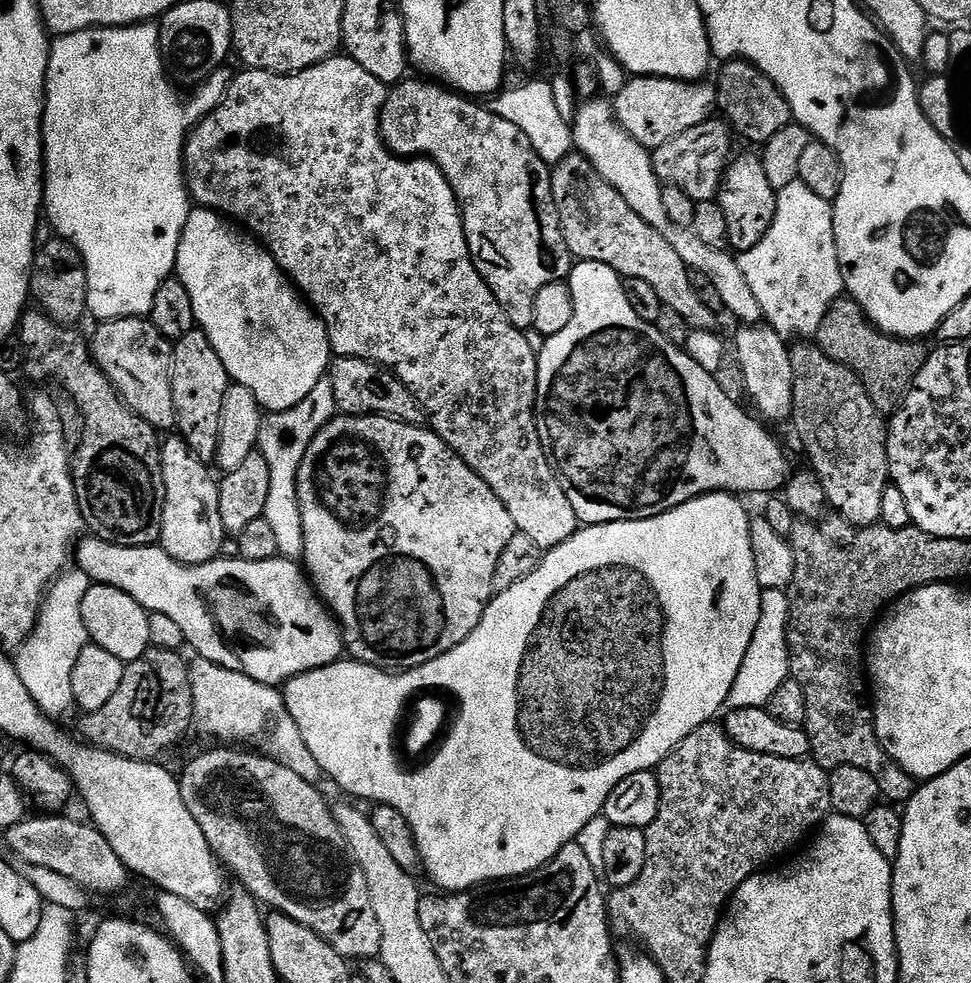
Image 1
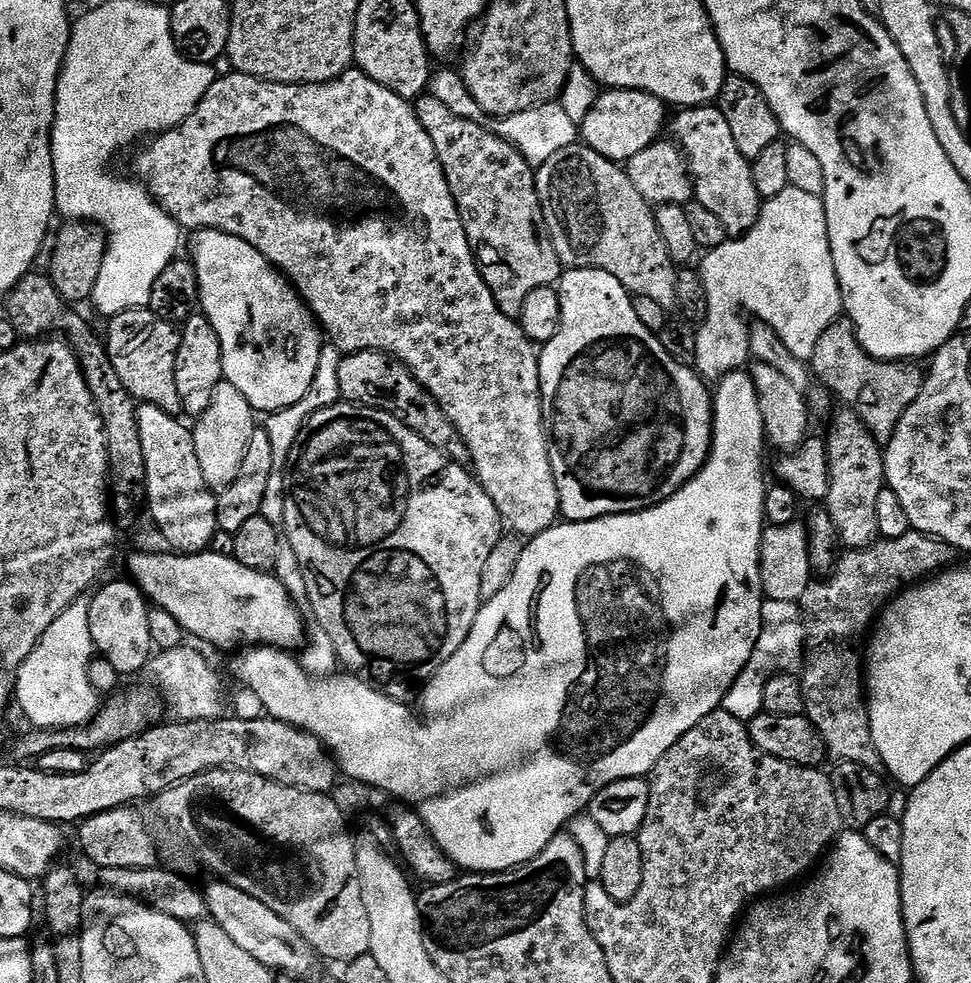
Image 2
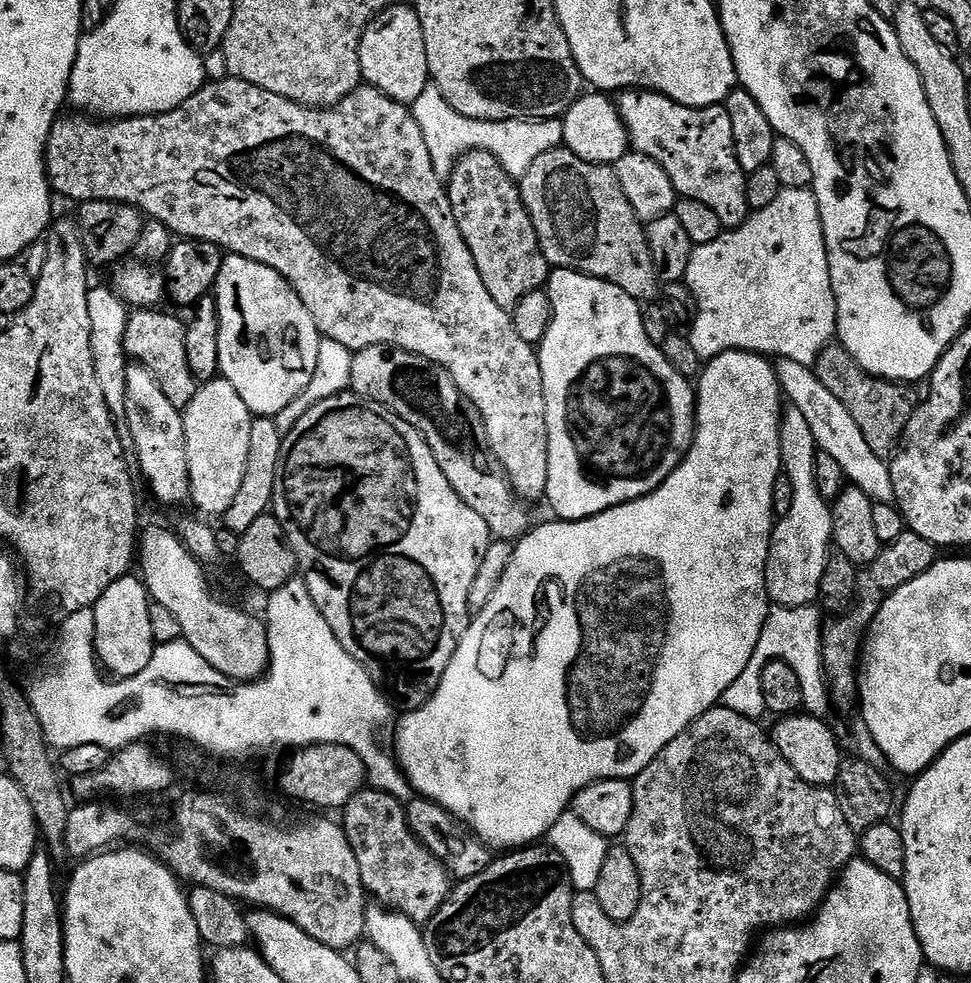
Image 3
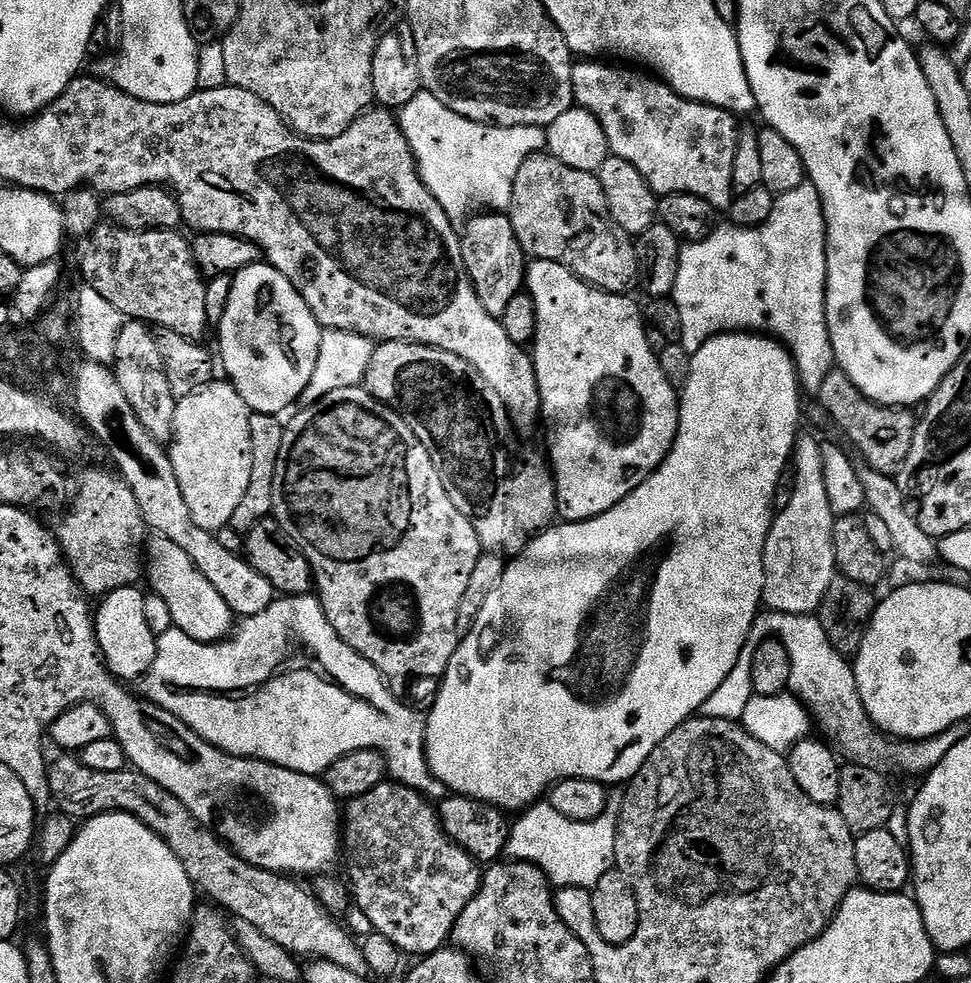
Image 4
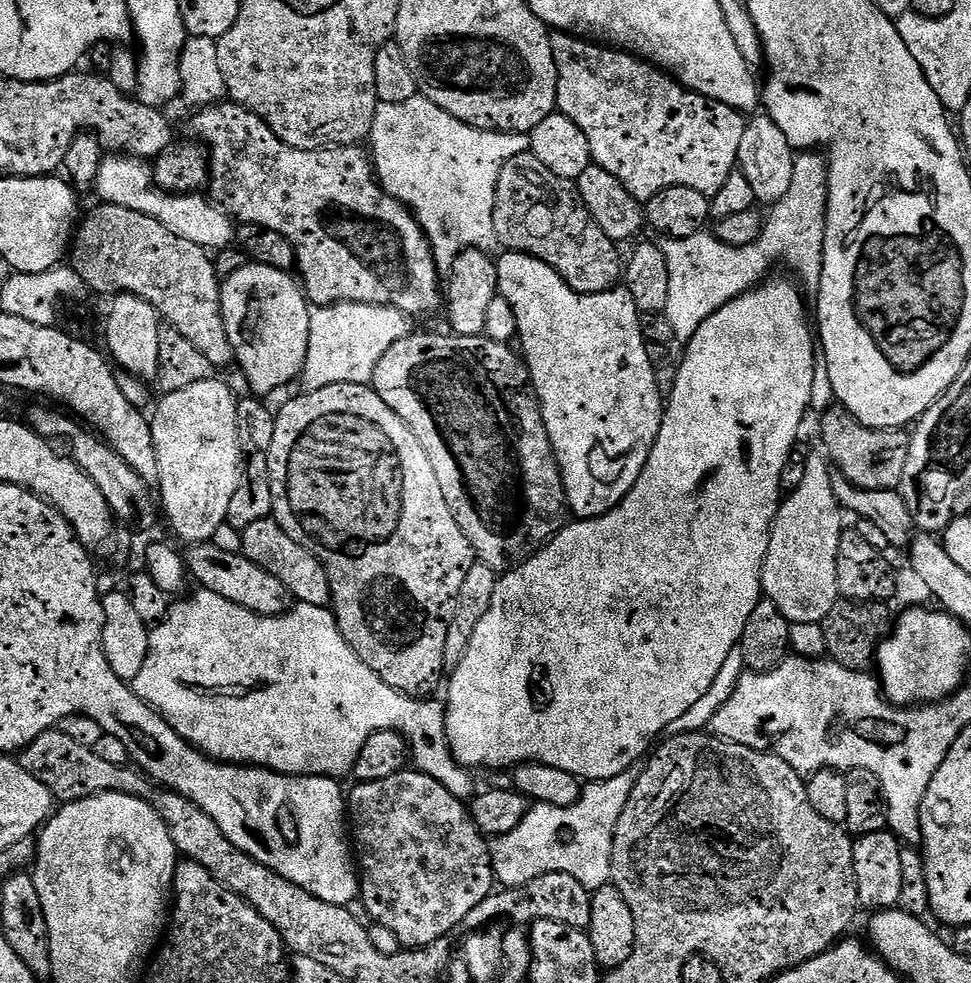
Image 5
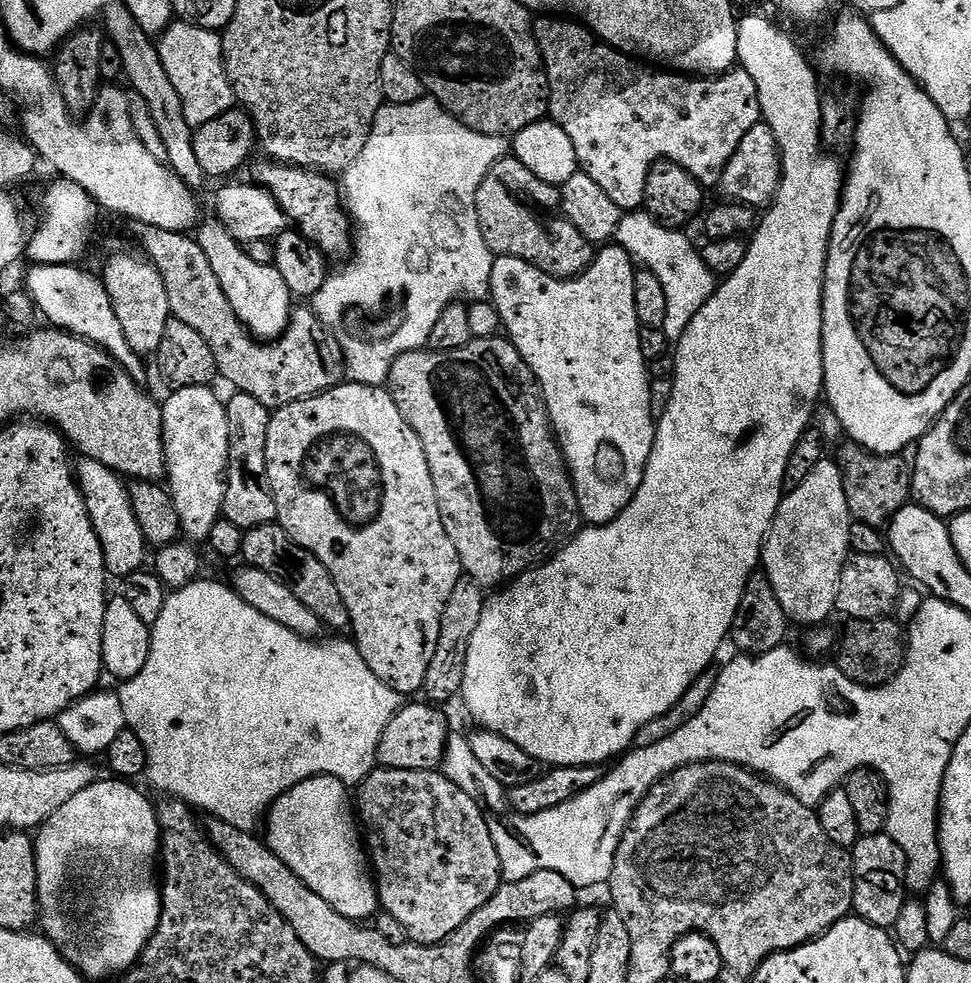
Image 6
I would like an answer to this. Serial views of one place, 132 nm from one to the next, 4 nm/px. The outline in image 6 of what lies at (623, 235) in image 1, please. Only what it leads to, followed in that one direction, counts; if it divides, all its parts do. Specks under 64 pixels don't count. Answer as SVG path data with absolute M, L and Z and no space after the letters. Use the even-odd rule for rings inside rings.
M511 154L496 161L486 178L482 178L482 186L478 186L476 195L476 209L486 246L490 246L493 257L522 258L530 266L550 274L556 280L573 280L575 276L581 276L592 265L594 246L569 220L547 220L546 217L531 212L512 193L523 186L524 180L526 181L526 173L522 162L518 162Z

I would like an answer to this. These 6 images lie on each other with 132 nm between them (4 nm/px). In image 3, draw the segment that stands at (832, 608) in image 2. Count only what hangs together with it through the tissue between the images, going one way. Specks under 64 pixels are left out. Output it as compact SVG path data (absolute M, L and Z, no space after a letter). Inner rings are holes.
M907 530L890 545L881 547L878 558L873 564L867 565L858 576L858 599L850 612L844 613L828 621L823 625L824 637L822 638L822 666L824 678L828 686L830 704L833 709L855 709L860 695L860 681L858 669L860 667L860 653L868 628L872 625L872 619L878 614L882 602L894 594L906 582L918 578L918 574L926 574L930 566L938 559L936 545L926 542L918 534Z

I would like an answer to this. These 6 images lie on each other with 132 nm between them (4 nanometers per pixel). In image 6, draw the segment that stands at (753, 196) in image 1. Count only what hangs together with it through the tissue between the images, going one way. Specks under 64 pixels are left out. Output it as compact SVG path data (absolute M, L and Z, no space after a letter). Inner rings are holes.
M552 14L541 15L535 21L534 31L540 53L544 59L544 73L548 75L548 112L550 119L558 126L562 126L562 130L566 130L566 135L570 137L570 142L574 142L574 154L578 154L580 171L585 172L590 178L594 178L594 182L598 182L598 186L602 186L603 192L613 200L614 206L618 206L624 212L635 212L643 209L646 178L650 174L650 170L660 160L669 160L678 166L682 166L699 184L703 184L705 189L715 189L719 185L730 158L734 158L734 150L738 150L738 142L742 142L742 138L746 138L746 134L750 134L750 130L754 130L754 126L761 123L758 86L754 86L754 78L750 78L750 74L746 74L746 70L742 67L736 66L730 72L722 72L718 76L703 78L671 70L661 70L651 63L641 62L629 53L619 52L616 48L612 48L605 40L599 40L591 28L584 27L575 19L557 18Z

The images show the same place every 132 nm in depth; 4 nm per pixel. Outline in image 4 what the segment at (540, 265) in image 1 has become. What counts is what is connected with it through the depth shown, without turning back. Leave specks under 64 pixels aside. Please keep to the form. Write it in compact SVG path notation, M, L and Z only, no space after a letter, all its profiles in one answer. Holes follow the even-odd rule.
M488 210L480 215L484 216L473 215L463 225L460 238L462 262L482 306L486 306L490 315L499 318L510 303L510 298L514 298L525 287L526 253L507 215L496 210Z

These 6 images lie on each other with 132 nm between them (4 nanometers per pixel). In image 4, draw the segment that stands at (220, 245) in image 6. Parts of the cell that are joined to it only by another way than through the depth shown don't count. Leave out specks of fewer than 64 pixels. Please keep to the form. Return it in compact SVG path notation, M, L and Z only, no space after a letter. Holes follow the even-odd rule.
M267 262L251 264L242 269L241 272L232 276L232 289L230 290L230 298L226 302L226 310L222 314L222 318L218 322L220 328L220 356L218 352L218 360L224 363L223 375L238 390L238 394L242 394L242 398L246 402L246 406L253 413L261 412L267 416L280 416L293 403L299 401L302 390L306 388L306 382L310 382L310 374L314 374L314 362L318 362L318 346L320 345L321 327L320 323L314 318L314 314L310 310L310 306L306 306L306 302L302 298L302 294L298 294L298 290L294 290L294 286L290 286L290 278L286 278L282 274L278 274L278 270Z

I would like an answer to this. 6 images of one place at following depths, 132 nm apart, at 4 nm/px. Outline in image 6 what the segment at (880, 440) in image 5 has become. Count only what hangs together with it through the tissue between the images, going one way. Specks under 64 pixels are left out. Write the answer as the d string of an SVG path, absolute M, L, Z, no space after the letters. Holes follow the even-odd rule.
M844 442L839 445L838 463L844 476L846 502L853 521L883 529L898 510L909 503L912 491L912 468L903 455L879 456L868 452L861 444Z

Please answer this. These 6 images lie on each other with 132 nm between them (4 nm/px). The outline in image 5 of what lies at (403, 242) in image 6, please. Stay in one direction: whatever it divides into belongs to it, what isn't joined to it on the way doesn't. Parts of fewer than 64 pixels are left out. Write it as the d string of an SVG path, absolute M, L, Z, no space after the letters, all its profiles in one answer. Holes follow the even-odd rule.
M417 94L410 98L410 102L377 103L371 144L370 155L374 161L376 179L394 198L411 208L413 216L424 226L424 233L432 241L437 268L450 270L454 266L454 258L458 258L458 254L467 248L480 248L483 252L491 253L492 247L497 247L494 198L498 190L498 178L502 174L502 166L506 166L510 158L529 151L529 133L478 130L446 114L446 110ZM326 304L310 311L310 342L302 373L304 392L335 384L371 385L382 354L410 335L409 317L384 304Z

